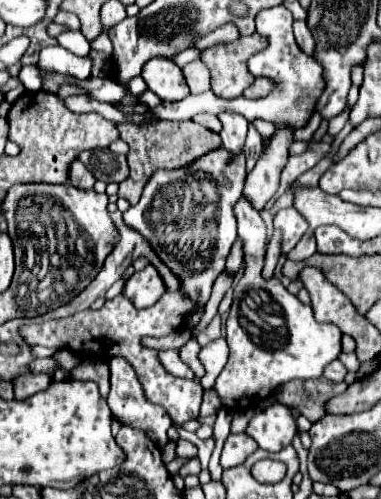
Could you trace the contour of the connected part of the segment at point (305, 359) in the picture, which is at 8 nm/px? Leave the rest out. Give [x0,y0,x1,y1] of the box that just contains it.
[214,194,342,408]

